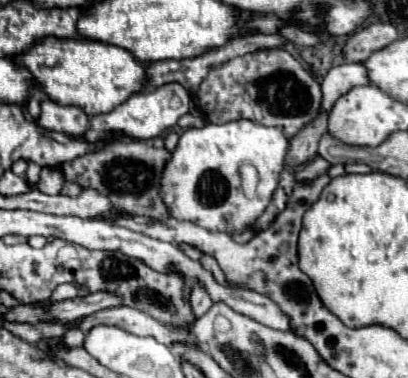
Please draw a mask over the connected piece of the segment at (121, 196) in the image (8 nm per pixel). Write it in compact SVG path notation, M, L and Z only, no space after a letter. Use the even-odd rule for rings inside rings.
M127 138L127 140L107 142L103 150L65 162L59 166L59 170L63 172L65 180L77 182L83 188L95 188L127 214L167 218L169 216L167 206L159 198L159 180L161 180L161 172L167 160L169 160L169 152L165 148L157 150L153 148L149 140L143 142L143 140Z

